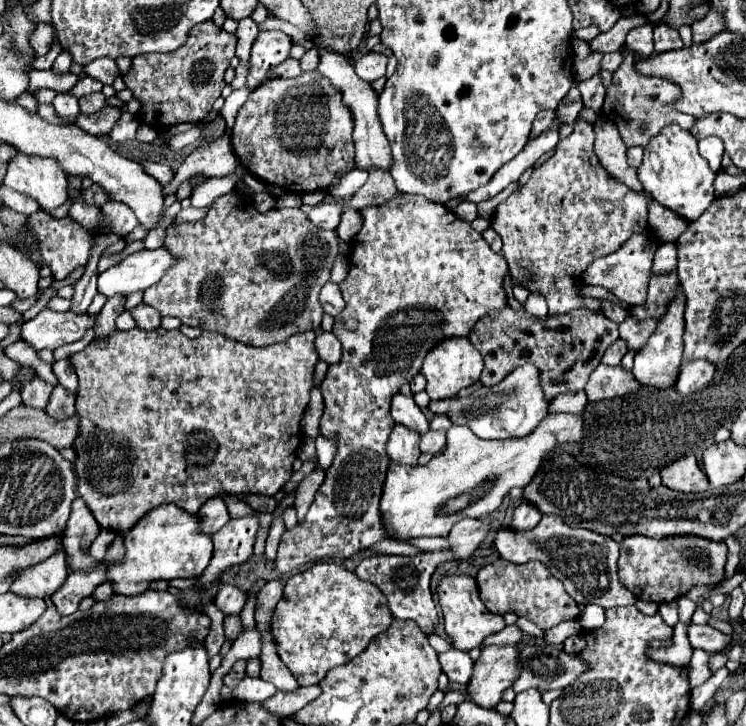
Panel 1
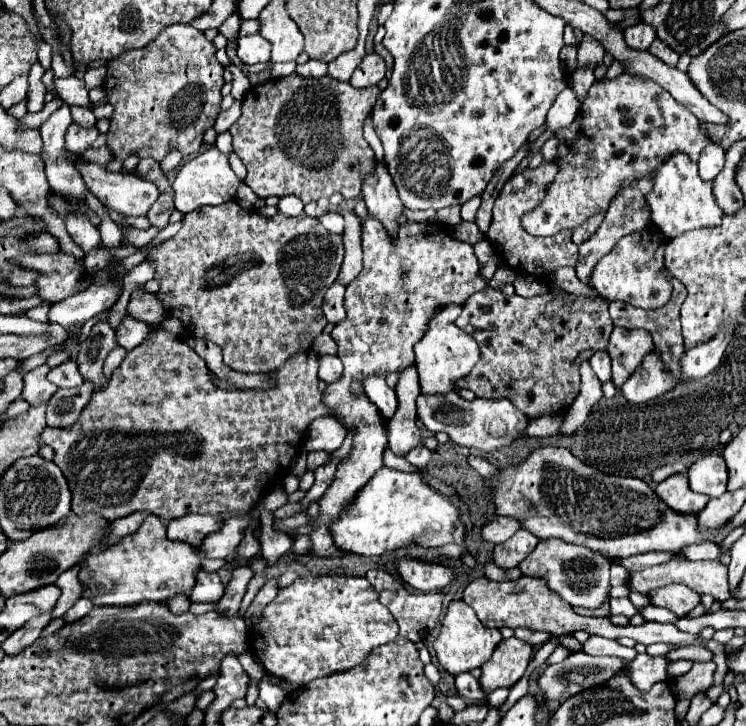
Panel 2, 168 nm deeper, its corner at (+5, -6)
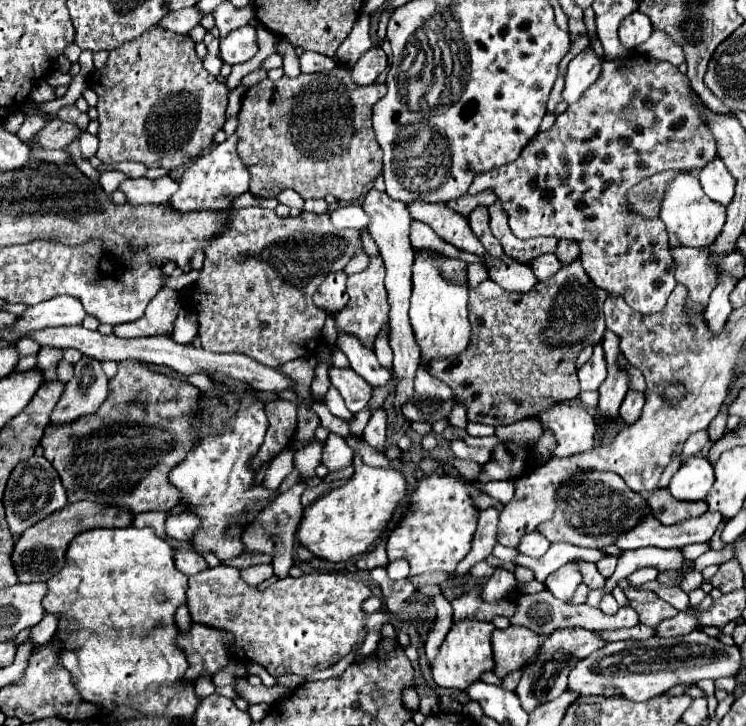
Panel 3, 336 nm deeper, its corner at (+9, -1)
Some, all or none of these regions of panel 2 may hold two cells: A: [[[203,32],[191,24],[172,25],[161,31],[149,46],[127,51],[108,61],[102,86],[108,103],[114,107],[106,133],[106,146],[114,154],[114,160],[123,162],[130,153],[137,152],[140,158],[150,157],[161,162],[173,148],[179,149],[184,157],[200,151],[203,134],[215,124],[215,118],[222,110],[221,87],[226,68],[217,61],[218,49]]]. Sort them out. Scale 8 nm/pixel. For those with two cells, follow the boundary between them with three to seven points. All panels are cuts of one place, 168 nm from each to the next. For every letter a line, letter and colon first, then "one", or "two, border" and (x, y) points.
A: one

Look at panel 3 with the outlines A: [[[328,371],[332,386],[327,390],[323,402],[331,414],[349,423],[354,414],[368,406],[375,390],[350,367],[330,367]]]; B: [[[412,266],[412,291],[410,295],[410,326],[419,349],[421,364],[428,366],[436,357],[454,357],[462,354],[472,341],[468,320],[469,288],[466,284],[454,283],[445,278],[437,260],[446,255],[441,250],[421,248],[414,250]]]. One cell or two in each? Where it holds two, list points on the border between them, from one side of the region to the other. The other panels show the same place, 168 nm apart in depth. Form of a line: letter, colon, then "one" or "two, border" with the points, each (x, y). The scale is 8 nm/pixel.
A: two, border (332, 386), (340, 394), (344, 405), (353, 415)
B: one

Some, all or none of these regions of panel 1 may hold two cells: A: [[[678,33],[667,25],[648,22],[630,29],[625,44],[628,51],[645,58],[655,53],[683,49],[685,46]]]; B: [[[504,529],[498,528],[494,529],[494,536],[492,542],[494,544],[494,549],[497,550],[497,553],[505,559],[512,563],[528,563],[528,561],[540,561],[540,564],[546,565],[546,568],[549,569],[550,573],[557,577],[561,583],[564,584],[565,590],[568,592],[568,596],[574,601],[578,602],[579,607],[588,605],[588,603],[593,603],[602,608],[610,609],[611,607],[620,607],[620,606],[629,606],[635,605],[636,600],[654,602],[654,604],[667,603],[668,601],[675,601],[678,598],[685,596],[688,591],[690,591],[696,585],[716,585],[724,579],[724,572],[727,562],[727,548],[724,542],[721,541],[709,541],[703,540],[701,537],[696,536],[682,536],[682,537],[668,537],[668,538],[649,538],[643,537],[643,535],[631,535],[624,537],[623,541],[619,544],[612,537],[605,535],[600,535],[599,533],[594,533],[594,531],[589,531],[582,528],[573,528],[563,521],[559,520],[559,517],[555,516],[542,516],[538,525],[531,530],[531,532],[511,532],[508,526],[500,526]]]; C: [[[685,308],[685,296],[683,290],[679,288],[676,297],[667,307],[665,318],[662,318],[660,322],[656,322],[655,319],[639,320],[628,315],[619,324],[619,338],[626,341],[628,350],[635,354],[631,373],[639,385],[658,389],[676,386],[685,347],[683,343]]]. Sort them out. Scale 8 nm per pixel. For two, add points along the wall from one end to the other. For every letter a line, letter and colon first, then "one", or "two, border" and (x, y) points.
A: two, border (655, 23), (652, 30), (653, 53)
B: two, border (619, 544), (619, 555), (616, 562), (618, 578), (636, 599)
C: two, border (658, 322), (647, 341), (634, 353)

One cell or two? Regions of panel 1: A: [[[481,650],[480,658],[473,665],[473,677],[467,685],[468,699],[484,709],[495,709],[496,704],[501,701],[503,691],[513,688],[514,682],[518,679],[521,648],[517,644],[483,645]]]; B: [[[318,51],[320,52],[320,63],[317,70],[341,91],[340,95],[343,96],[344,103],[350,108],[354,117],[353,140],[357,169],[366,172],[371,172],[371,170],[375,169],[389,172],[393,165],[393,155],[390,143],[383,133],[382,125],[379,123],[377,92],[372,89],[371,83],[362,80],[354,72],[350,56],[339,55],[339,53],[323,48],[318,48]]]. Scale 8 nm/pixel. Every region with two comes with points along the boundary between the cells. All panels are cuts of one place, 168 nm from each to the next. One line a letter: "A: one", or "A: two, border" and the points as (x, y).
A: one
B: one

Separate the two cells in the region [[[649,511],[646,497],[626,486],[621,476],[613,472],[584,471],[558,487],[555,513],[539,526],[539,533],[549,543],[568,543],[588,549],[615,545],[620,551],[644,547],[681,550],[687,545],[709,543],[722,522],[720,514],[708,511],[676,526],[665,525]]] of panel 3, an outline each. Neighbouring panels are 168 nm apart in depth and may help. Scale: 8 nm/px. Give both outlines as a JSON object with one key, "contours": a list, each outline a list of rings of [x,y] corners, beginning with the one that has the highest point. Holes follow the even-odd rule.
{"contours":[[[[584,471],[558,487],[555,513],[539,526],[539,533],[549,543],[568,543],[588,549],[607,547],[614,545],[617,537],[637,525],[649,511],[646,497],[626,486],[621,476],[613,472]]],[[[708,511],[672,526],[661,524],[648,512],[637,525],[617,537],[614,545],[620,551],[644,547],[681,550],[687,545],[709,543],[720,522],[720,514]]]]}

